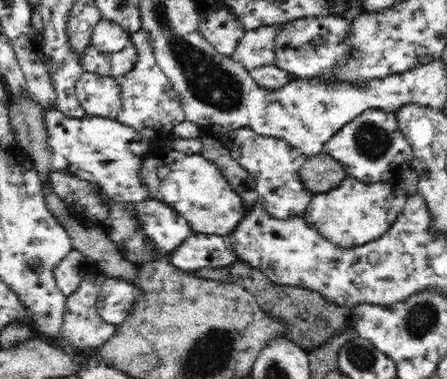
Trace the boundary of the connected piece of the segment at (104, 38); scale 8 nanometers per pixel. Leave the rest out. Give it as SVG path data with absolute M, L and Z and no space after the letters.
M101 19L93 28L91 46L101 53L115 53L125 49L130 41L127 33L115 21Z

